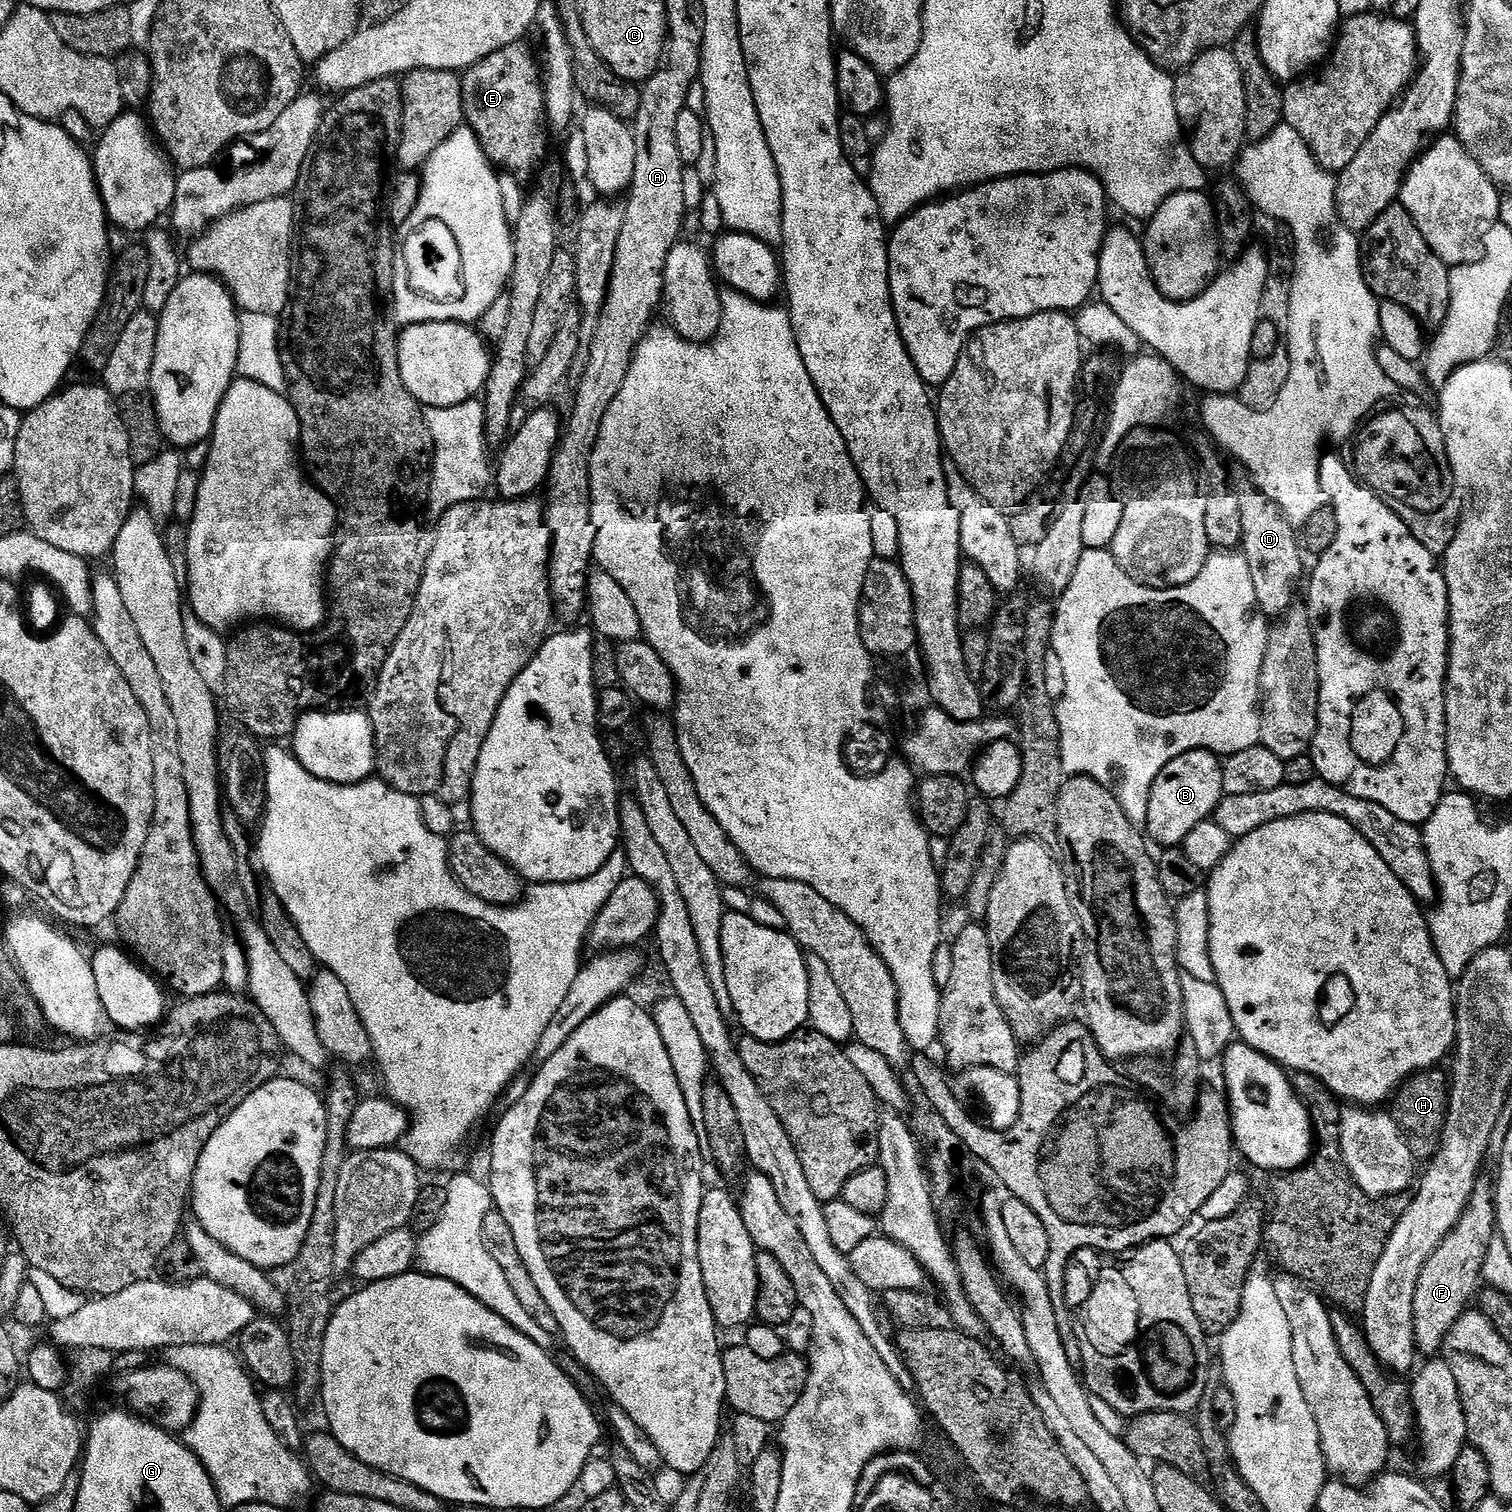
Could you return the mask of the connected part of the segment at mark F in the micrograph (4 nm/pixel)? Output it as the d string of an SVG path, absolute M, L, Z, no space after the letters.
M1482 1178L1454 1230L1450 1230L1438 1250L1426 1258L1426 1266L1422 1266L1422 1274L1418 1274L1418 1290L1414 1290L1414 1338L1421 1357L1435 1357L1443 1349L1450 1326L1454 1326L1477 1299L1482 1288L1483 1263L1486 1254L1493 1251L1492 1239L1495 1241L1497 1236L1496 1189L1491 1179Z

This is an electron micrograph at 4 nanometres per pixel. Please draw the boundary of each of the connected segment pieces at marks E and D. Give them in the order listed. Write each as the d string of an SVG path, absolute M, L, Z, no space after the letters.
M527 43L511 44L478 62L467 69L462 76L462 106L464 107L464 124L476 133L493 165L512 174L525 174L540 164L540 159L548 150L546 129L546 113L544 111L544 85L542 68L538 56L527 48Z
M1242 486L1236 488L1238 502L1242 506L1242 530L1244 539L1242 541L1243 553L1248 557L1248 564L1252 567L1252 577L1254 578L1254 592L1258 594L1258 606L1269 618L1283 617L1289 608L1293 607L1296 596L1296 583L1300 580L1300 575L1304 572L1304 560L1300 557L1302 553L1302 540L1298 535L1297 525L1288 521L1288 513L1283 512L1280 507L1266 494L1255 486Z

